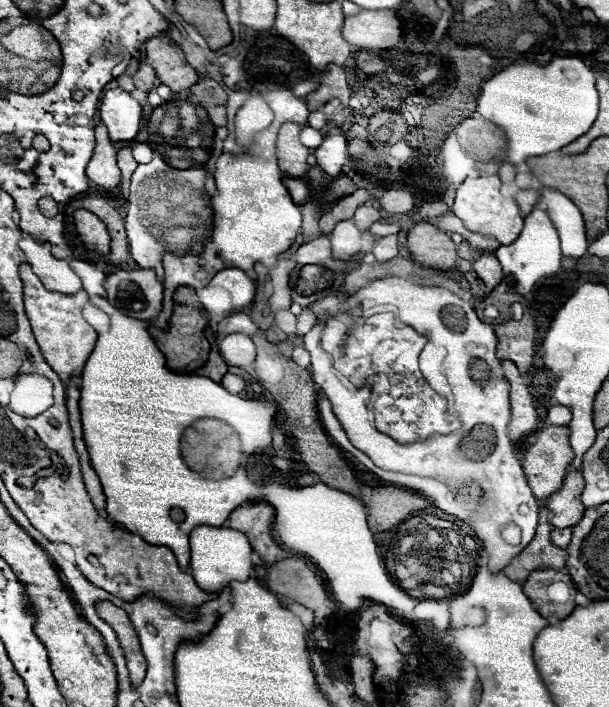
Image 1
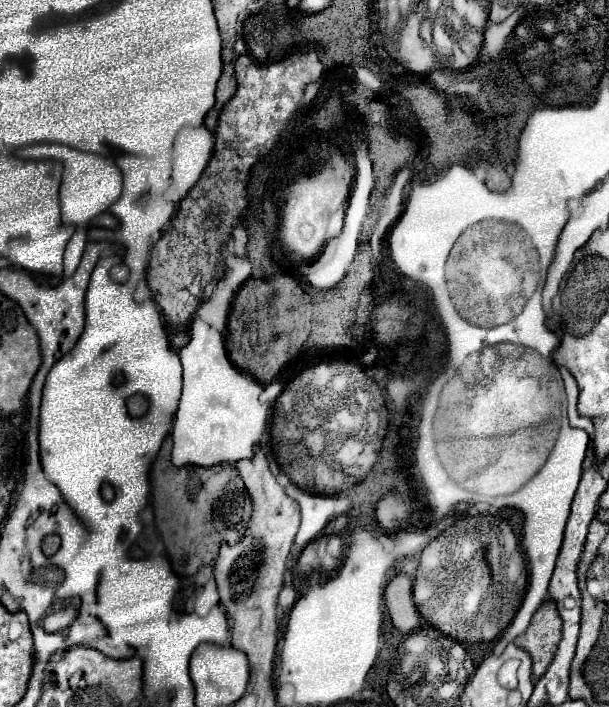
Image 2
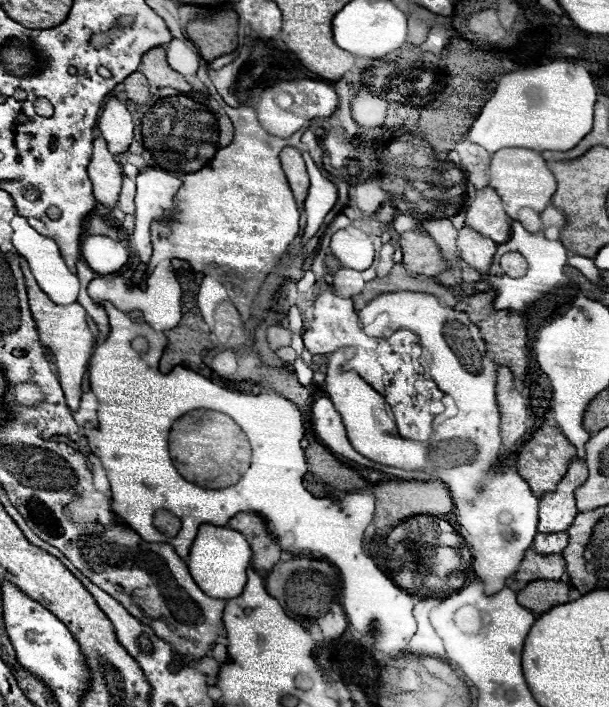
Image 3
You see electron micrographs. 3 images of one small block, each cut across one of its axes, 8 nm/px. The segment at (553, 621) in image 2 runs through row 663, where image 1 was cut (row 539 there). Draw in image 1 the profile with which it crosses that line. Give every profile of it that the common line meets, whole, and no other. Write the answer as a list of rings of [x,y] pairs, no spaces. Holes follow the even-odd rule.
[[[540,506],[540,522],[536,528],[536,536],[504,568],[504,574],[510,580],[524,582],[524,578],[528,578],[528,574],[532,570],[540,570],[540,568],[556,568],[556,570],[566,568],[566,556],[568,554],[566,554],[566,550],[562,550],[550,542],[550,532],[552,532],[550,510],[546,506]]]

